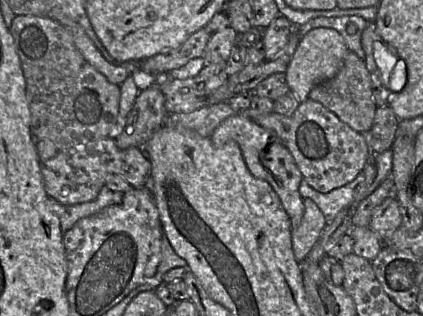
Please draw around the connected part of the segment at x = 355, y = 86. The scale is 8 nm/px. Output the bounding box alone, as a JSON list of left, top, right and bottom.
[309,50,377,133]

